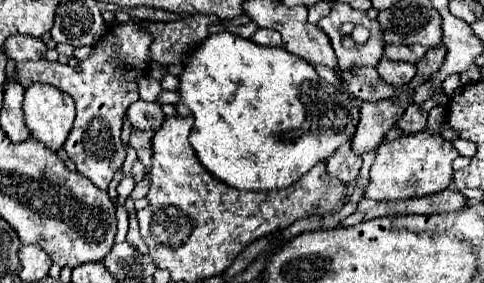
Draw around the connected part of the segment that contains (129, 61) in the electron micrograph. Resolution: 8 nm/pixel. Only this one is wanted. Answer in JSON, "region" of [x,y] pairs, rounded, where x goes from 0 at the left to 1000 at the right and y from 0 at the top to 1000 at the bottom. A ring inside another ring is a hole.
{"region":[[[269,64],[256,85],[236,85],[219,106],[211,141],[190,163],[182,205],[165,219],[165,247],[149,233],[128,233],[99,212],[45,212],[33,219],[33,290],[50,311],[83,290],[124,311],[145,332],[157,367],[153,452],[140,473],[132,530],[140,558],[157,580],[157,601],[190,636],[207,671],[223,671],[227,636],[252,594],[260,530],[248,495],[260,382],[281,360],[285,339],[285,276],[306,254],[306,184],[314,155],[314,120],[289,92],[293,71]]]}

